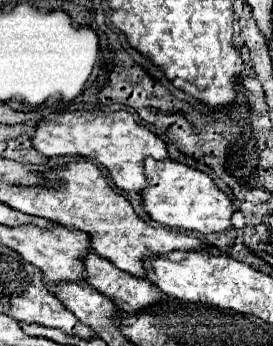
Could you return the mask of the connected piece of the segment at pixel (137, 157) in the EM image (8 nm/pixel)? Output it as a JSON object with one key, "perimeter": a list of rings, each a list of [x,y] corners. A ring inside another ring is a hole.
{"perimeter":[[[78,110],[66,114],[50,114],[38,124],[32,136],[32,144],[44,156],[82,156],[90,162],[102,164],[108,168],[114,184],[128,194],[140,194],[148,186],[144,176],[144,160],[148,156],[154,160],[168,160],[166,144],[148,128],[138,124],[128,112],[104,114]]]}

